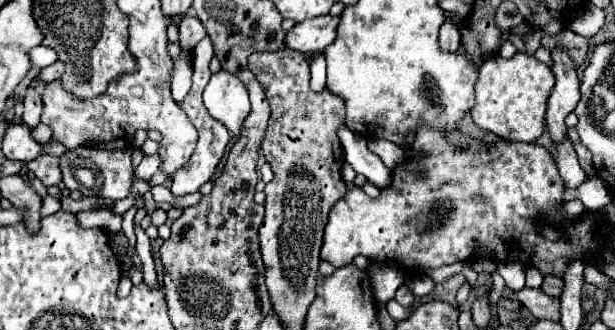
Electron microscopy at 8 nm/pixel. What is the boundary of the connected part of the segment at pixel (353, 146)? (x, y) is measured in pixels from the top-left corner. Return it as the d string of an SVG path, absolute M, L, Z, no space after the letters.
M341 126L337 136L343 144L345 162L349 162L357 174L363 174L379 190L387 190L387 186L391 184L391 172L389 172L389 168L385 168L385 164L381 164L373 156L373 152L369 152L365 138L357 136L347 126Z

